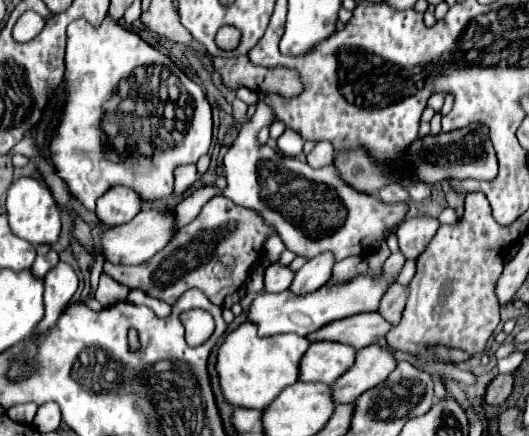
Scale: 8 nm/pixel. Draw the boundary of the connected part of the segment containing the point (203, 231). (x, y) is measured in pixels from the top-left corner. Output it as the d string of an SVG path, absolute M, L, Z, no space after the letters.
M212 196L200 210L200 214L184 228L174 232L174 240L162 252L156 252L148 262L138 266L116 266L104 262L104 274L130 290L142 290L152 298L166 304L174 304L186 290L198 288L216 306L222 306L224 296L236 292L248 278L248 270L260 258L262 246L268 234L274 230L264 220L242 206L236 206L226 196Z

